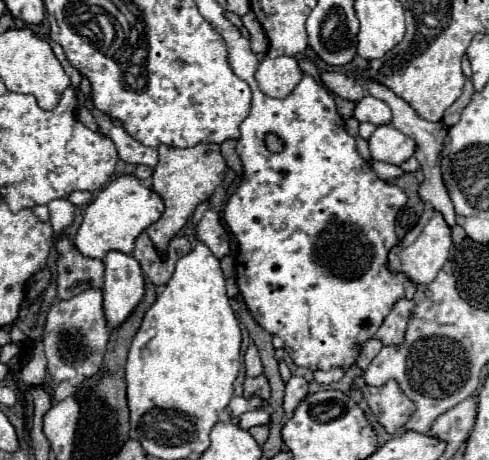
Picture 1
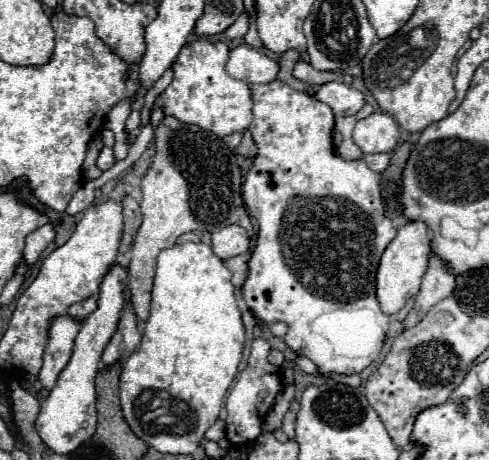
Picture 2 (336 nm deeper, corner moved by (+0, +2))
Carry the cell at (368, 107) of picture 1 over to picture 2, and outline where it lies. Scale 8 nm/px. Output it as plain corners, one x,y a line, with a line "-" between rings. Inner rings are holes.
328,82
318,88
316,98
332,108
336,116
354,116
364,104
364,94
342,82

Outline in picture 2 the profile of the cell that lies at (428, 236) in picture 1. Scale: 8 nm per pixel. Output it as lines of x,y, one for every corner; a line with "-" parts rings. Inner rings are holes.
418,220
406,222
404,226
398,228
396,238
384,250
378,272
376,272
376,296
378,296
378,302
384,310
384,314
388,314
388,316
396,314
406,304
406,300
410,300
412,296
418,294
422,276
428,268
430,252
432,252
432,240
430,240
428,226
424,222
418,222

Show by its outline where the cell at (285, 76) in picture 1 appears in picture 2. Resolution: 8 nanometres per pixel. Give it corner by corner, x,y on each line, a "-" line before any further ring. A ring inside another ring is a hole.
242,44
230,52
226,70
232,78
244,80
248,84
268,84
278,78
280,64
266,50
256,50

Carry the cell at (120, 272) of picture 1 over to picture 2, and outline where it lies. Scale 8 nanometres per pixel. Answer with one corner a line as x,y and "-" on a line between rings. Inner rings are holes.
128,296
120,322
118,322
118,328
116,328
114,336
110,338
108,346
104,348
102,362
106,366
114,364
114,362
124,362
128,358
128,354
132,354
132,350
140,344
140,338
142,338
142,334
138,330
138,318
136,318
136,312
134,312
130,296

